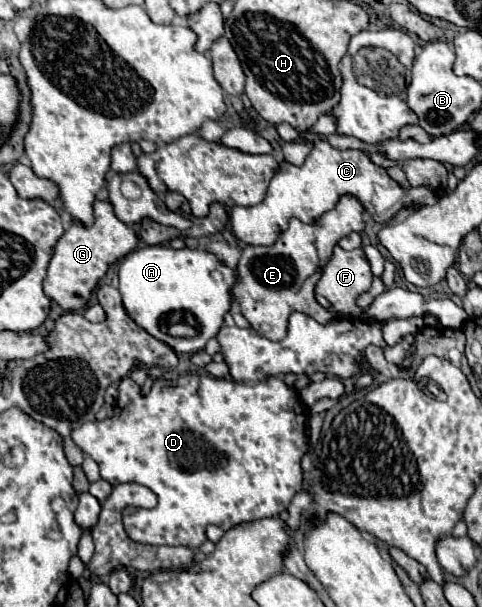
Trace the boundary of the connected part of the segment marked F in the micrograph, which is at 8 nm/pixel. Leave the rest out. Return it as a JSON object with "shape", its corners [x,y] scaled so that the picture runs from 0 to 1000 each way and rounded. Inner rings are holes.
{"shape":[[[695,407],[687,430],[674,437],[666,460],[654,470],[654,479],[683,496],[687,512],[695,512],[710,522],[739,524],[751,516],[751,509],[741,502],[741,489],[770,476],[770,463],[774,463],[770,437],[766,437],[766,430],[749,410],[716,414],[707,407]]]}

